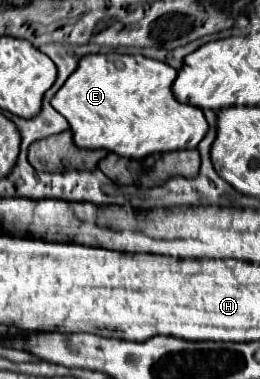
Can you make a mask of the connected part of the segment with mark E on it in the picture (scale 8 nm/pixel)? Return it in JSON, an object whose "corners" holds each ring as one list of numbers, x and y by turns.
{"corners":[[89,54,79,60,77,70,53,96,51,106,63,114,71,126,73,140,79,148,105,148,127,158,145,158,153,152,194,149,207,134,207,120,201,108,181,104,175,100,171,86,177,78,177,70,165,62,135,54]]}

